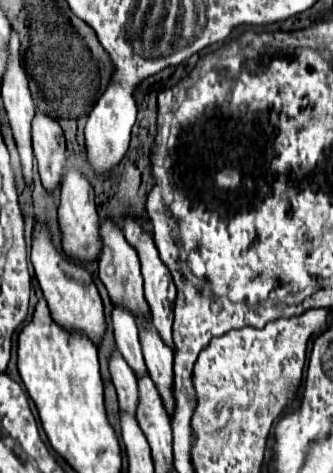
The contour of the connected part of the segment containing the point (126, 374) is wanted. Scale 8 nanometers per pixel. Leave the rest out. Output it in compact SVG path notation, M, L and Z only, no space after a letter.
M114 349L108 357L108 367L110 367L110 375L112 375L112 383L118 391L118 401L120 401L120 409L126 409L130 413L136 413L136 403L138 403L138 395L136 395L136 377L132 373L132 367L124 361L124 357L120 357L120 351Z

